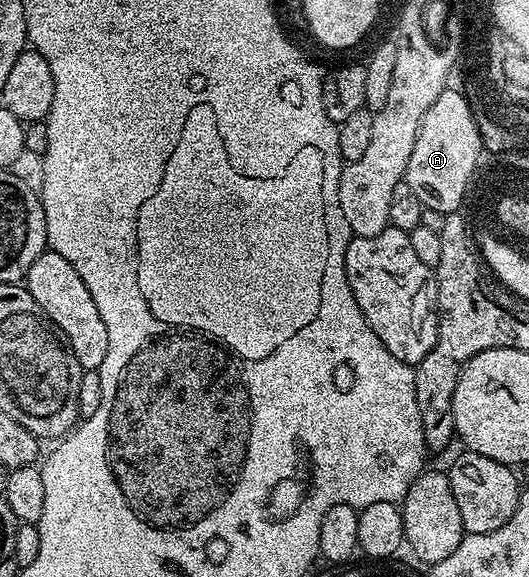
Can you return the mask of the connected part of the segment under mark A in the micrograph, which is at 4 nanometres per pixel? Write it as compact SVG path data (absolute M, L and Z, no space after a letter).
M447 87L431 103L423 115L419 131L415 135L415 147L411 147L411 159L407 159L405 182L427 209L452 209L461 201L461 189L465 189L470 170L479 167L477 161L483 154L481 132L473 118L471 107L460 88Z

